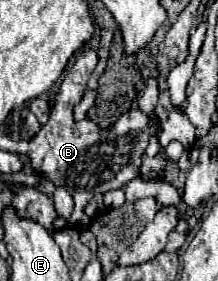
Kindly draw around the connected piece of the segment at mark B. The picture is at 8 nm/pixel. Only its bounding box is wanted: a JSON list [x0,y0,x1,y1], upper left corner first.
[27,48,155,230]

